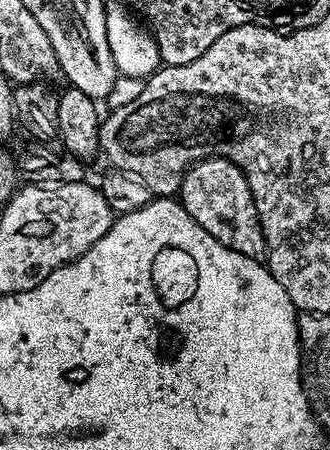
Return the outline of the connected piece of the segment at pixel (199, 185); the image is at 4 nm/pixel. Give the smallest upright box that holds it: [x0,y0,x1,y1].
[180,157,265,259]

